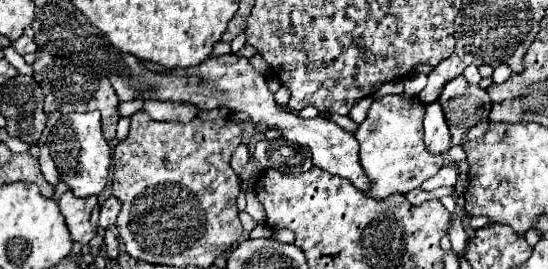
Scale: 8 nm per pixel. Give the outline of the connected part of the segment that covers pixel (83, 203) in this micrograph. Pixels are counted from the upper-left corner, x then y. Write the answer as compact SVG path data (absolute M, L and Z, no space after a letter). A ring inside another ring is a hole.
M67 190L61 196L59 210L65 216L65 222L67 222L67 228L71 232L73 242L87 244L95 236L95 230L89 224L89 216L91 216L95 204L97 204L97 198L95 196L77 198L77 196L71 194L71 190Z

